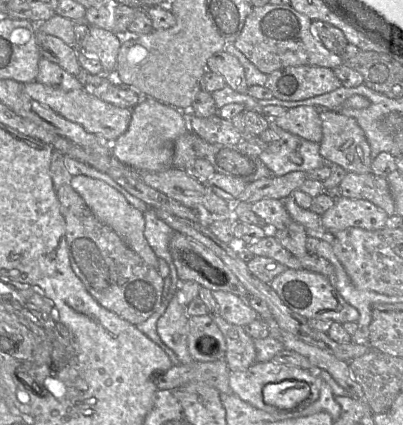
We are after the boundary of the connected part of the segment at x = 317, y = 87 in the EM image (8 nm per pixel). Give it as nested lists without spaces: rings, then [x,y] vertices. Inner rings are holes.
[[[297,66],[270,73],[264,86],[276,99],[300,101],[332,92],[342,84],[333,69],[321,66]]]

